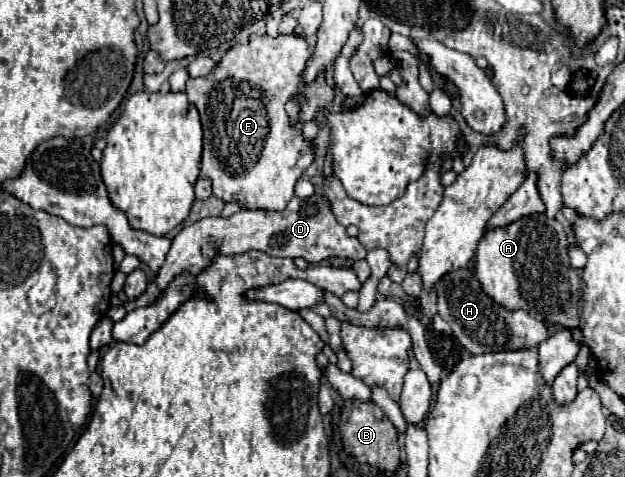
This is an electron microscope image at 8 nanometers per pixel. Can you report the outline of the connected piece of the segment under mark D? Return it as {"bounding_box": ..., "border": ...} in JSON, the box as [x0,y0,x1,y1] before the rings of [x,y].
{"bounding_box":[158,195,366,291],"border":[[[318,195],[300,199],[292,197],[288,207],[280,213],[272,211],[250,211],[242,209],[230,219],[224,217],[206,217],[196,221],[190,227],[184,227],[174,239],[172,247],[166,255],[166,263],[160,269],[158,275],[158,287],[160,291],[166,289],[166,285],[174,279],[174,275],[182,271],[190,271],[198,275],[204,271],[218,255],[238,255],[246,251],[264,251],[274,257],[302,257],[308,263],[320,263],[328,257],[344,257],[344,259],[364,259],[366,249],[360,245],[356,237],[350,237],[340,225],[330,209],[330,203]]]}

